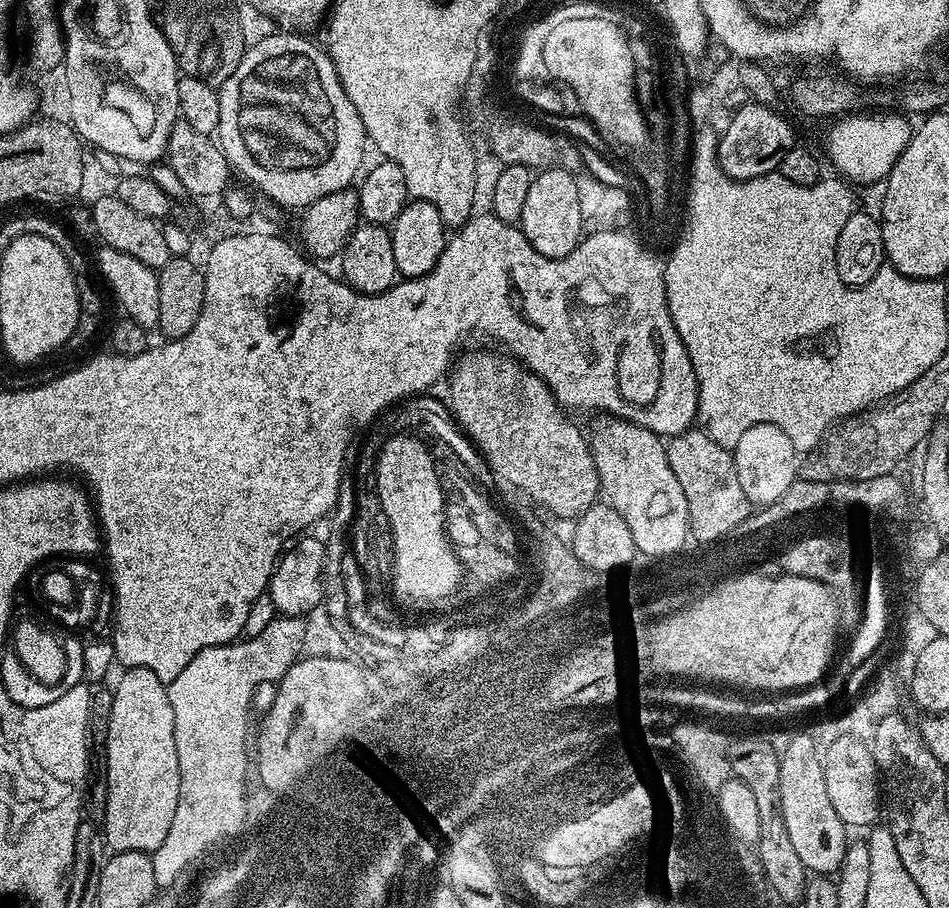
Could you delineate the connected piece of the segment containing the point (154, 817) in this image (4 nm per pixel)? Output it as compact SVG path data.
M129 668L121 671L120 681L112 692L112 705L108 708L108 737L106 737L106 770L108 797L106 816L102 823L105 845L112 852L146 852L151 854L162 846L174 810L178 810L180 767L178 746L174 746L174 706L168 697L168 685L161 682L154 670Z

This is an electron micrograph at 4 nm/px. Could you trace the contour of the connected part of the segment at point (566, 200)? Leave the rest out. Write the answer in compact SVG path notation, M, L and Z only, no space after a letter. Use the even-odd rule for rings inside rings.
M553 166L533 175L518 227L528 239L528 244L534 246L534 250L542 254L545 260L566 258L566 254L573 252L585 235L585 211L585 205L580 205L580 188L575 178L566 169Z

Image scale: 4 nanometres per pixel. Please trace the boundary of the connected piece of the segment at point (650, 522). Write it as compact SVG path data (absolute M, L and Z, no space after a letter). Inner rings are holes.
M611 414L601 415L597 419L600 421L592 428L592 436L590 432L590 447L594 466L598 470L600 490L608 507L615 510L630 528L630 538L634 538L634 546L641 557L672 556L682 551L684 543L690 540L686 494L682 494L682 486L674 470L670 470L665 441L635 419L628 419Z

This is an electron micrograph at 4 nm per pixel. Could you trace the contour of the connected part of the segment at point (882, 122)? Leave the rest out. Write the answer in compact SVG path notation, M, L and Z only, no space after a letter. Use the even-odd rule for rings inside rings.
M872 110L867 114L848 114L837 119L824 140L824 148L845 181L856 184L876 184L887 181L890 170L898 162L902 150L914 131L913 125L895 116L892 110Z

